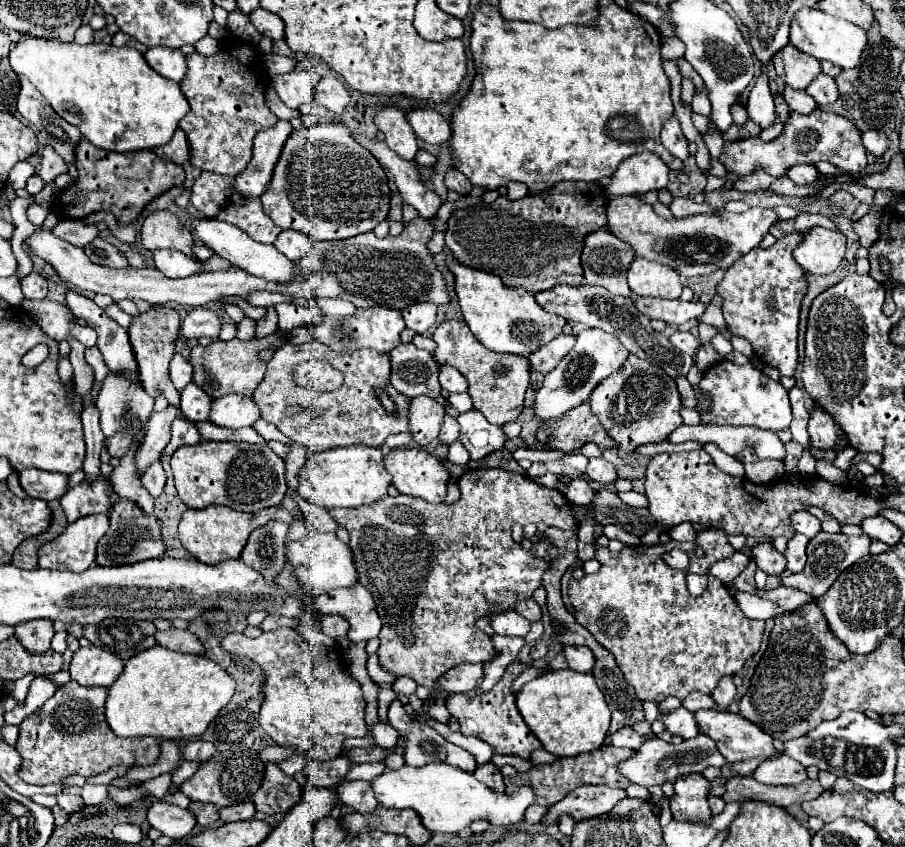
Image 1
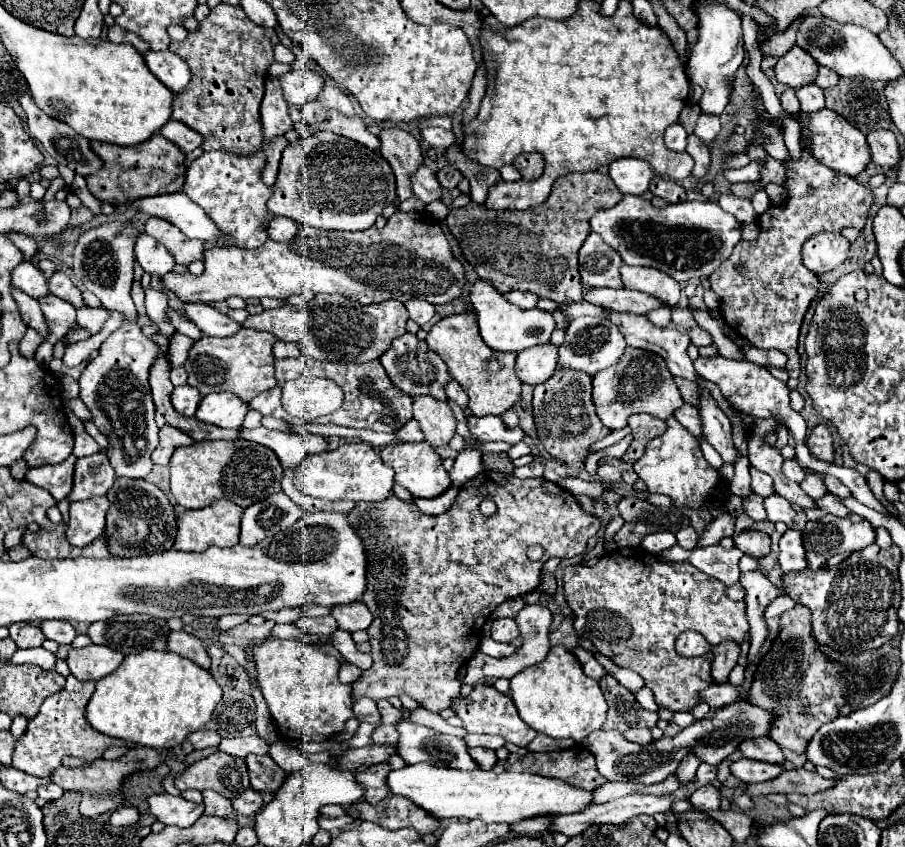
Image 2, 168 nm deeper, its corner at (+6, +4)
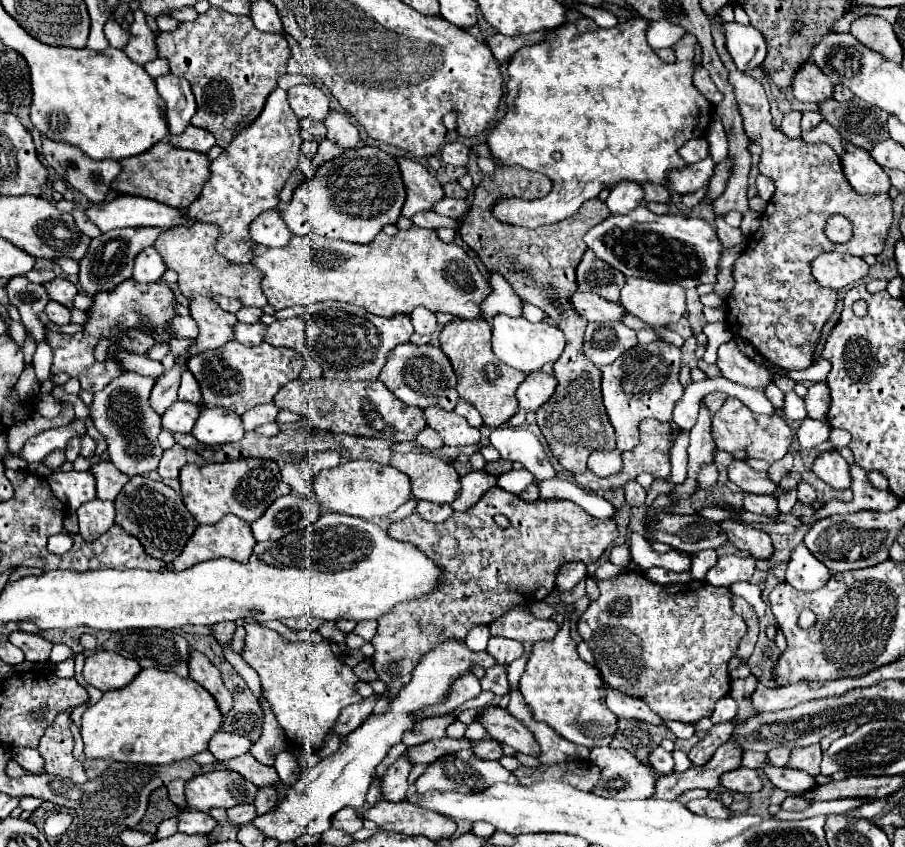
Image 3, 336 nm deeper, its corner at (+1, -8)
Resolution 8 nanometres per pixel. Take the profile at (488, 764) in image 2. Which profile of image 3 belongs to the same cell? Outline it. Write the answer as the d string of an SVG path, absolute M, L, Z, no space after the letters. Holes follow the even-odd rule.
M486 738L486 740L482 740L480 746L474 748L474 754L476 754L478 758L484 758L484 760L500 760L500 756L502 756L502 748L500 748L498 742Z

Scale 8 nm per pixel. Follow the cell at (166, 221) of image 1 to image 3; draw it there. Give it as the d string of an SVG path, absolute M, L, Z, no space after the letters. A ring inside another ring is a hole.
M196 222L192 228L170 228L164 230L154 248L160 252L164 258L166 266L172 268L178 274L178 288L180 292L190 300L192 296L228 296L240 300L244 306L256 306L264 308L266 306L266 296L260 290L260 270L252 264L232 264L226 258L222 258L214 250L214 242L218 238L220 230L216 224L204 224Z

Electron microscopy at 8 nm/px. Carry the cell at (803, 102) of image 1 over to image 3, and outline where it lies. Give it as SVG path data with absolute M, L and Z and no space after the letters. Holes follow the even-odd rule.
M790 110L788 114L784 114L784 120L782 120L780 130L784 130L784 134L790 136L790 138L800 136L800 118L802 118L802 112Z

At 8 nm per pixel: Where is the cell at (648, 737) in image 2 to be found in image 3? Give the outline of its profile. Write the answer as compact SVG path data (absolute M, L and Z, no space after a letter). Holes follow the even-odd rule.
M658 746L656 750L652 750L652 754L650 754L650 764L652 764L660 774L670 774L672 768L674 768L672 754L666 752L662 746Z

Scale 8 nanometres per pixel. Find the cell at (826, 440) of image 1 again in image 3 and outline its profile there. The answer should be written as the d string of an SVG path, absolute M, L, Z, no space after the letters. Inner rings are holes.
M826 450L822 452L814 466L812 466L812 472L824 480L826 484L830 484L832 488L836 490L844 490L844 488L850 488L850 474L848 474L848 464L846 460L836 452L836 450Z

